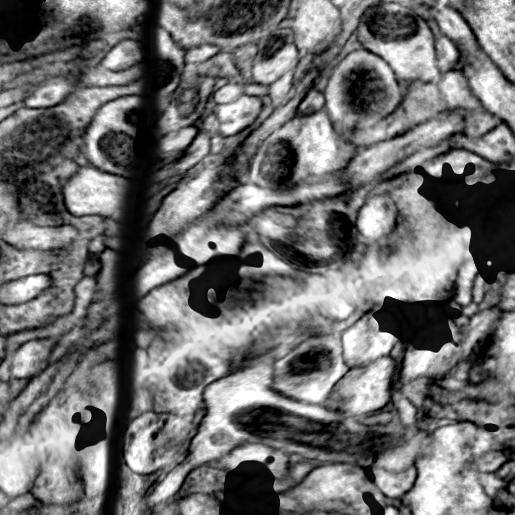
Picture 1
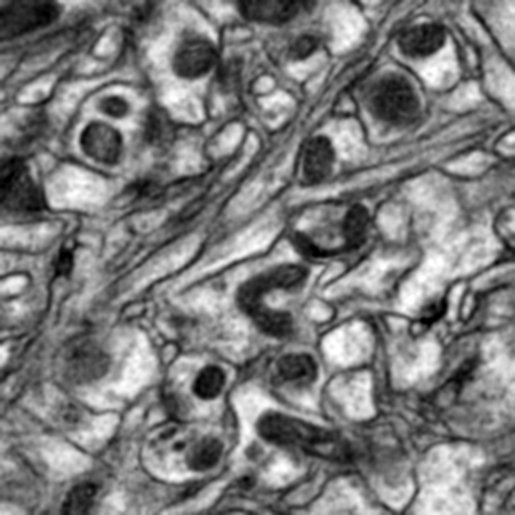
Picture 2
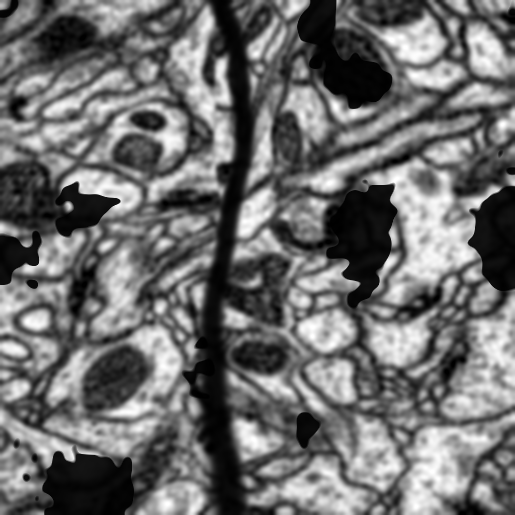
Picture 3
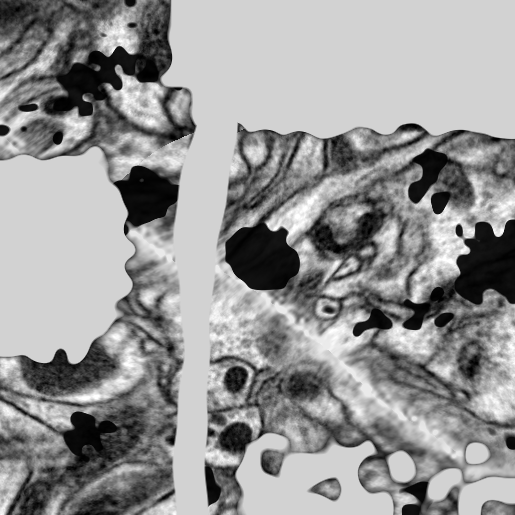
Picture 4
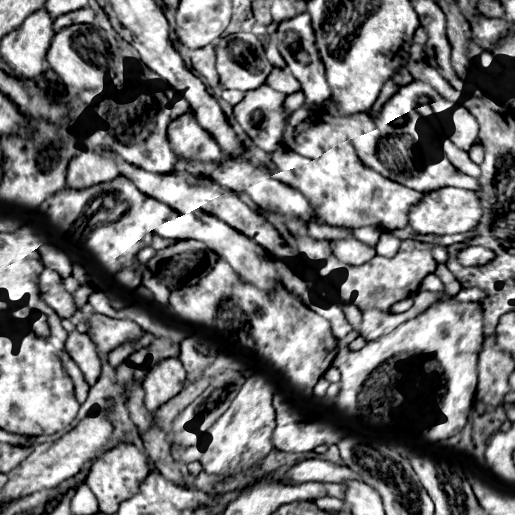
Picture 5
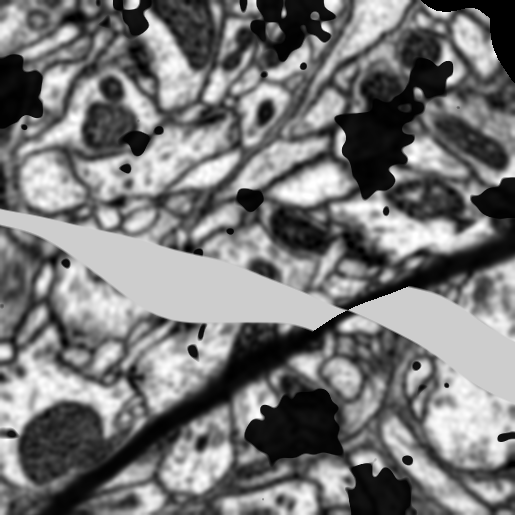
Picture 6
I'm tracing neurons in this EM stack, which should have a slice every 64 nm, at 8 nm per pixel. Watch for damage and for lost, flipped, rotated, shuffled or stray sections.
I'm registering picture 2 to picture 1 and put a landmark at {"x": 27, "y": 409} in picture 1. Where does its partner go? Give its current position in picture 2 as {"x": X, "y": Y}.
{"x": 4, "y": 398}

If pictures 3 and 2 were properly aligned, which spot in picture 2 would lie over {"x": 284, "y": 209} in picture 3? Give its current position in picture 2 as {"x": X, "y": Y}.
{"x": 299, "y": 218}

